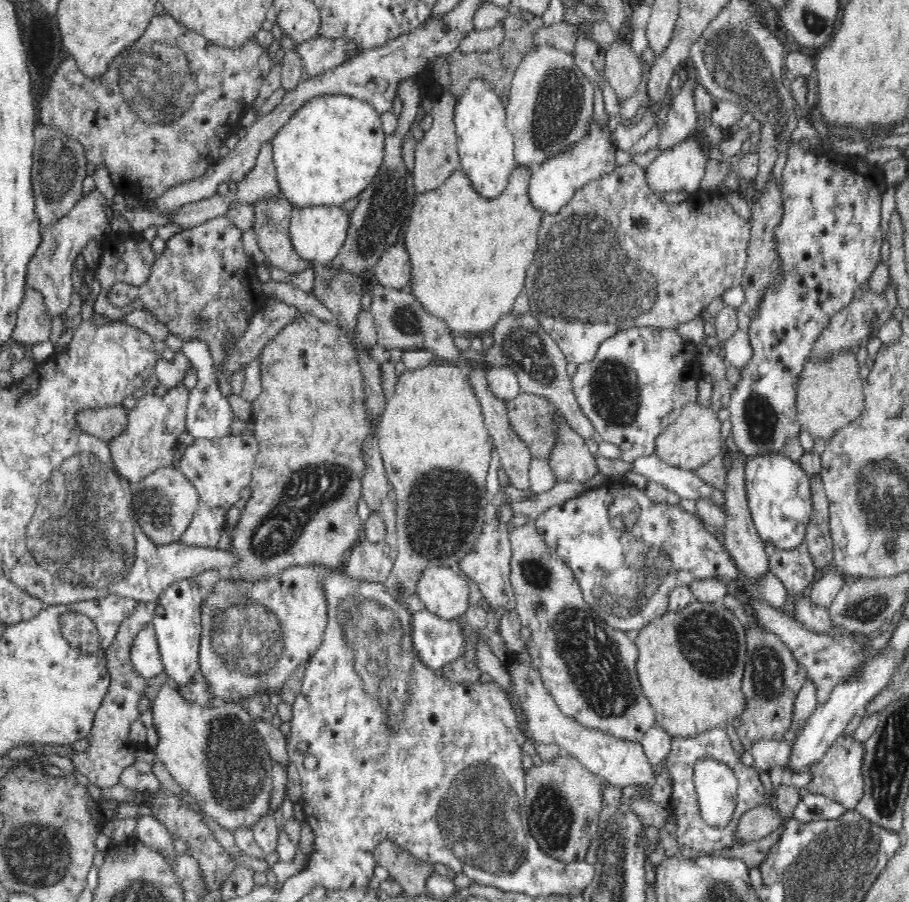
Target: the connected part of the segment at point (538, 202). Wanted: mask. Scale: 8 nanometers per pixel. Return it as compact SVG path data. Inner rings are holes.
M588 122L584 133L586 134L578 142L574 142L572 146L567 146L567 149L554 153L547 157L546 160L540 161L539 164L534 164L530 168L530 201L533 202L534 206L537 206L538 210L542 210L543 216L558 213L583 185L605 175L617 166L615 159L616 148L610 142L606 142L606 140L610 140L610 132L608 130L602 132L596 126L596 122L592 122L592 124Z

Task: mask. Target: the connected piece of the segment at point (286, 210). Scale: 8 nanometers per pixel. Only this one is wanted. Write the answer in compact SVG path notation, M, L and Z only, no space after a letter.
M283 194L272 197L269 204L255 207L254 226L256 240L266 260L288 274L305 270L306 262L294 250L290 235L289 222L292 206Z

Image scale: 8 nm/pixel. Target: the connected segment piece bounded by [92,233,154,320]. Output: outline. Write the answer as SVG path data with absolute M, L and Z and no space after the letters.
M112 233L101 239L100 248L102 252L100 252L98 267L94 272L98 282L100 282L101 291L95 302L92 303L92 307L94 312L104 317L111 320L122 320L130 310L121 310L121 308L110 303L106 298L108 292L112 290L112 286L117 282L126 282L138 287L146 284L147 277L150 276L151 268L154 264L154 251L150 247L150 241L140 236L122 238Z

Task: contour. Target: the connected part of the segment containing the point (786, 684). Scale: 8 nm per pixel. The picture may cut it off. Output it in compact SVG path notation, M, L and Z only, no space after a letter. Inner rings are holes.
M763 626L745 628L747 640L747 662L745 663L742 691L746 699L746 708L732 720L735 732L743 746L748 749L761 740L782 740L784 732L790 728L794 714L794 700L800 688L807 682L808 676L796 657L784 641Z

